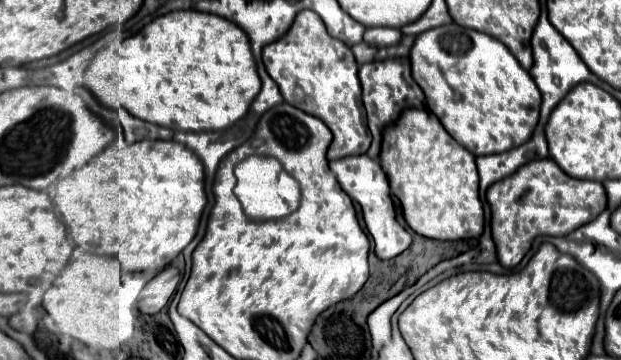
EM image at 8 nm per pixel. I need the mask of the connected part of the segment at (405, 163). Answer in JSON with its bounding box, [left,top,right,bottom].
[379,109,485,241]

